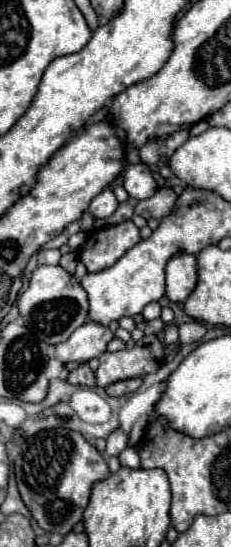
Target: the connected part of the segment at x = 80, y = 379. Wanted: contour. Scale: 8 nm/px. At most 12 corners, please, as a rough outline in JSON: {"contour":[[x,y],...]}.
{"contour":[[89,364],[71,370],[69,384],[95,386],[95,374]]}

